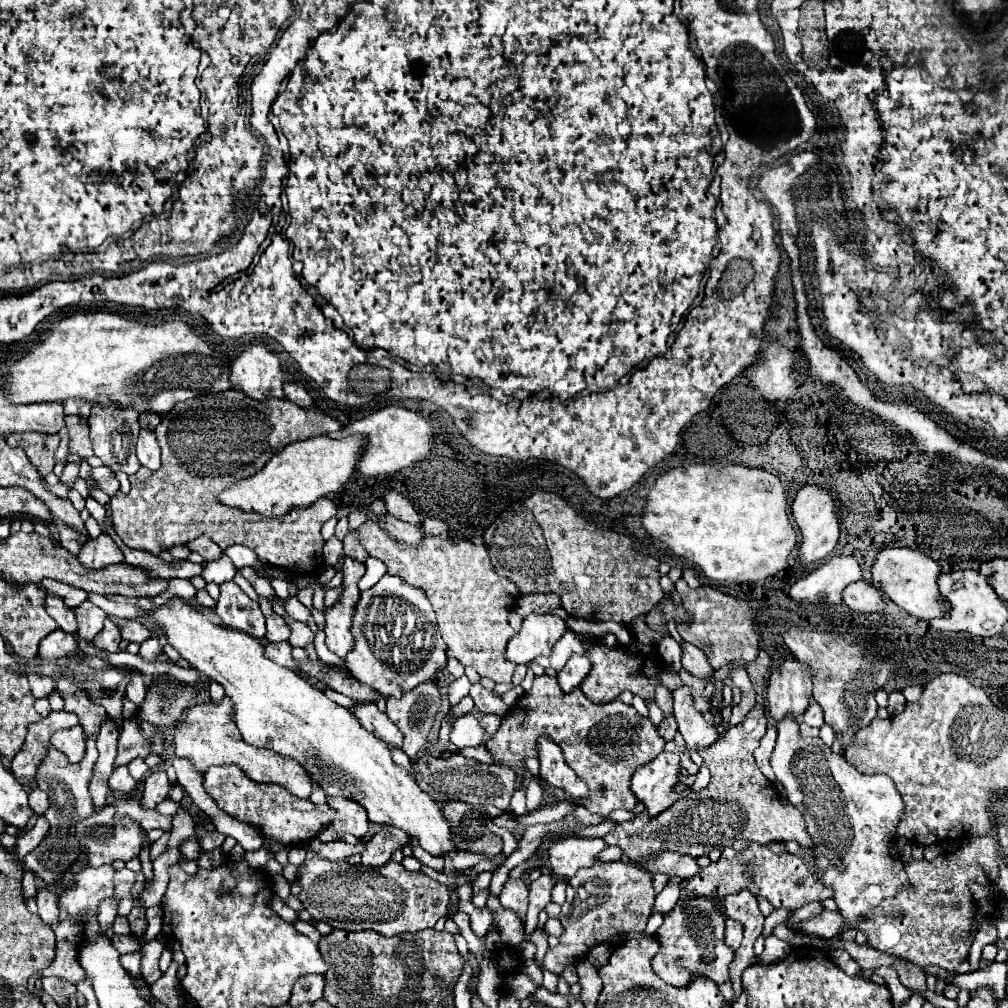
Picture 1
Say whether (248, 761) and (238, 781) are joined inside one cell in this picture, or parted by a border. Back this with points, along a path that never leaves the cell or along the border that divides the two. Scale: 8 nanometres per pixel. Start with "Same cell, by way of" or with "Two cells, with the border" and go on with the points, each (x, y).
Two cells, with the border (202, 776), (212, 766), (235, 764), (254, 782), (279, 784), (286, 788), (290, 794), (298, 798), (310, 799)

